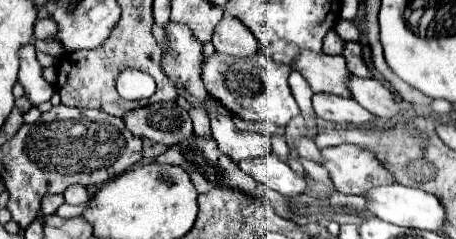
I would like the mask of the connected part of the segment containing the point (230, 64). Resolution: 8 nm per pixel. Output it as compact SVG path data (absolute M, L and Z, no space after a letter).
M257 51L251 57L227 57L213 53L203 63L205 89L227 111L245 121L271 121L277 125L287 125L295 115L299 115L297 101L293 99L287 85L289 73L289 65L273 63L271 57L267 57L263 51Z

